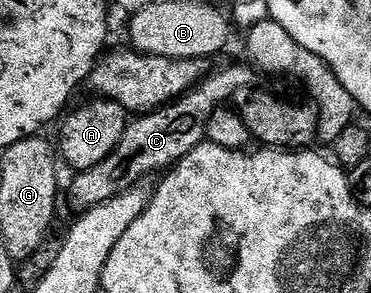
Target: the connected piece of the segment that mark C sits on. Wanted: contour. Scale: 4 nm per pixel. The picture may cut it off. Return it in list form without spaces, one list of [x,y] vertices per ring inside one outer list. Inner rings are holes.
[[[250,66],[223,67],[220,71],[214,71],[212,70],[198,87],[192,87],[186,95],[174,99],[163,107],[158,107],[155,111],[148,111],[146,115],[132,118],[128,122],[117,149],[113,149],[113,153],[109,153],[109,157],[105,157],[105,161],[101,161],[101,165],[93,165],[93,169],[78,172],[74,176],[75,180],[71,183],[71,203],[76,207],[76,212],[82,213],[93,209],[97,205],[117,197],[122,191],[128,191],[130,187],[140,186],[144,181],[147,181],[150,175],[156,174],[155,176],[158,176],[160,173],[166,172],[179,160],[185,158],[189,153],[193,153],[193,149],[197,149],[204,143],[207,137],[209,117],[213,117],[213,113],[226,104],[223,103],[226,99],[227,102],[234,100],[240,91],[250,91],[256,86],[255,78],[257,75]]]

